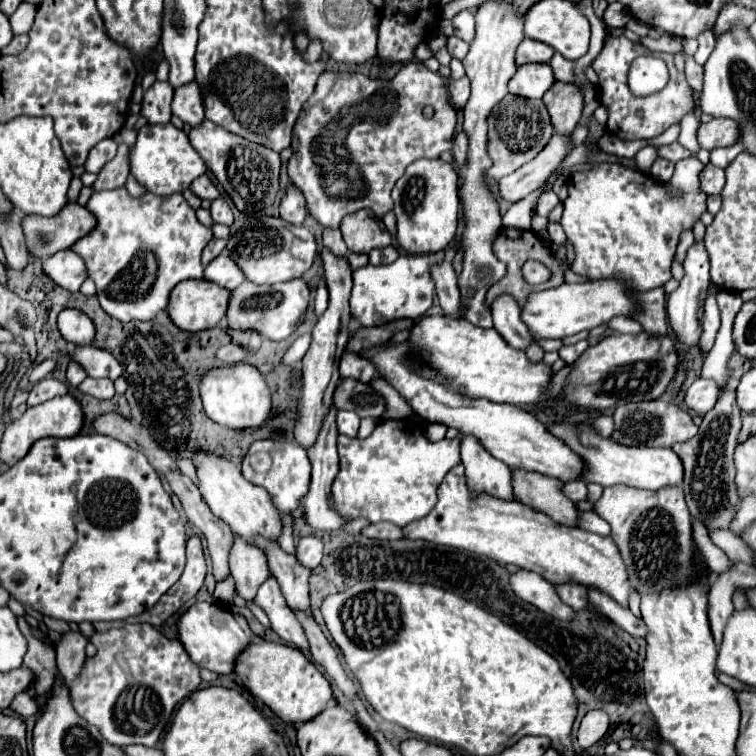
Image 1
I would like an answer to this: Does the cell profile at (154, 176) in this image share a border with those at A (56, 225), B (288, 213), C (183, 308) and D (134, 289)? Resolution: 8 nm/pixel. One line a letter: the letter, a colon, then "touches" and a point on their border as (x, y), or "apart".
A: apart
B: apart
C: apart
D: touches (164, 196)

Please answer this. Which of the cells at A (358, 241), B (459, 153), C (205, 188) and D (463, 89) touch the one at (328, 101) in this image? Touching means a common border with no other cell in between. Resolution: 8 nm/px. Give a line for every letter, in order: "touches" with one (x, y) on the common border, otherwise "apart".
A: touches (357, 211)
B: touches (452, 141)
C: apart
D: touches (450, 96)

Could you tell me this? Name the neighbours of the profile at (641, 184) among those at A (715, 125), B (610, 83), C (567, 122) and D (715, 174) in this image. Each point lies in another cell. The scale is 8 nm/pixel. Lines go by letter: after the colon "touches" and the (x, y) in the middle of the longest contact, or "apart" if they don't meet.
A: touches (696, 136)
B: touches (685, 115)
C: apart
D: touches (699, 182)

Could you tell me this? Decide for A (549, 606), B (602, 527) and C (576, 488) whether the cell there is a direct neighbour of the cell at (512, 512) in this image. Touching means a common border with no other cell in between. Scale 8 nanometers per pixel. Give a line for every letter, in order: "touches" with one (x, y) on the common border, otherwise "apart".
A: touches (539, 574)
B: touches (594, 533)
C: apart

